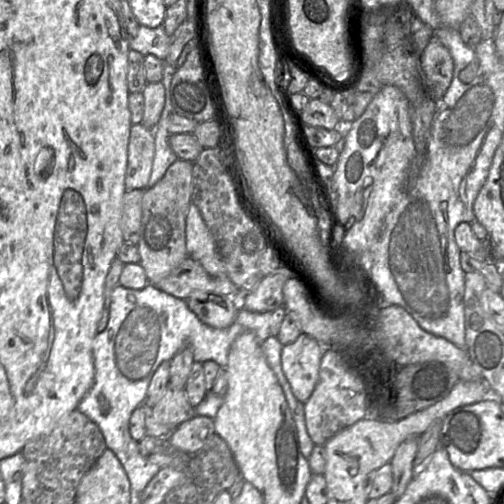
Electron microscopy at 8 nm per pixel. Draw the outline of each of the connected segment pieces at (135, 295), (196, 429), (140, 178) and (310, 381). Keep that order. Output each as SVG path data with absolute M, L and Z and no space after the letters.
M148 283L139 290L121 285L114 288L108 324L93 340L94 384L80 401L77 410L101 430L107 449L114 452L128 476L134 497L146 488L161 469L141 455L139 441L134 440L129 432L131 415L145 402L148 386L160 364L170 361L180 349L190 346L194 362L212 360L225 368L230 346L239 335L253 332L259 342L270 336L269 315L272 312L259 313L256 315L239 309L236 320L229 327L215 329L203 324L188 308L185 300L167 294L153 284Z
M194 414L191 419L174 429L168 438L175 448L193 455L206 444L214 433L212 418Z
M132 124L128 143L125 191L146 189L155 153L154 130Z
M304 333L281 350L283 373L294 396L302 403L310 398L318 382L323 353L324 346Z

